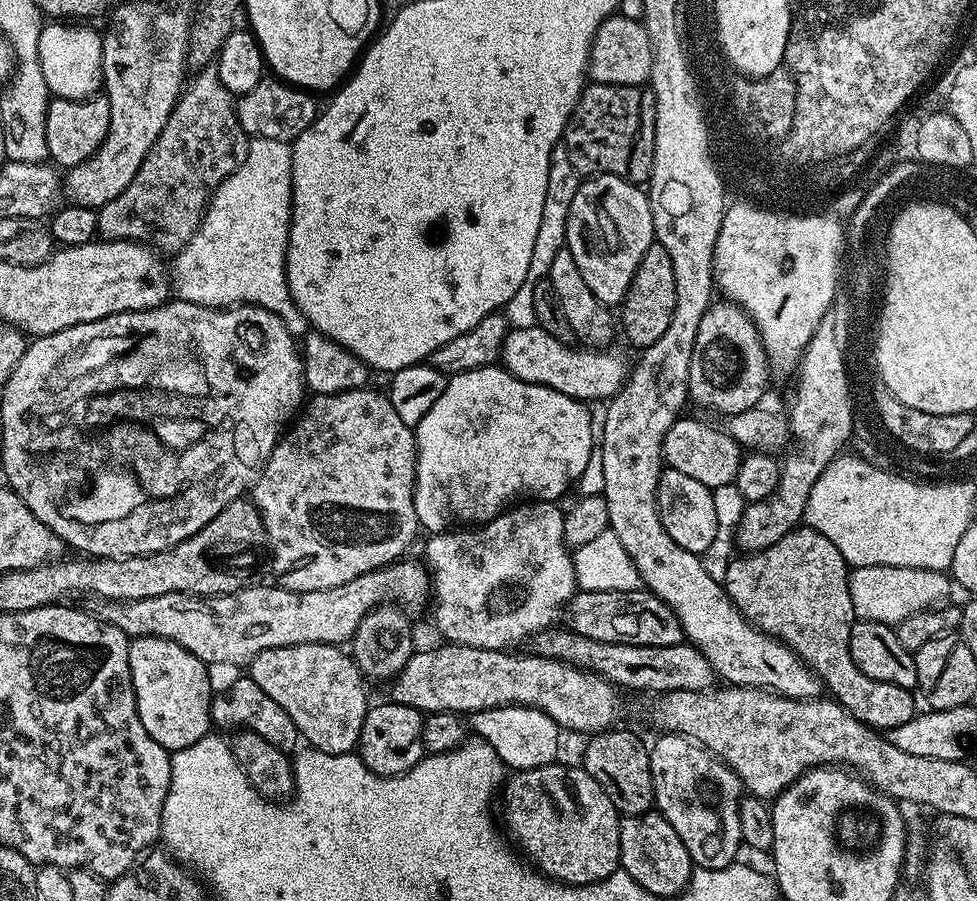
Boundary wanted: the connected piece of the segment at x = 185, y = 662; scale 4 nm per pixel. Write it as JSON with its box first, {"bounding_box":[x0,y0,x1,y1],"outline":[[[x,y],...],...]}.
{"bounding_box":[128,636,214,753],"outline":[[[157,636],[135,637],[128,646],[128,661],[138,718],[142,718],[142,726],[146,726],[146,734],[150,734],[154,742],[167,748],[169,753],[174,753],[186,746],[194,746],[194,742],[209,735],[211,728],[208,727],[214,724],[214,691],[212,692],[212,680],[208,677],[209,665],[203,664],[197,656],[190,654],[190,650],[178,646],[178,642],[170,642]]]}

